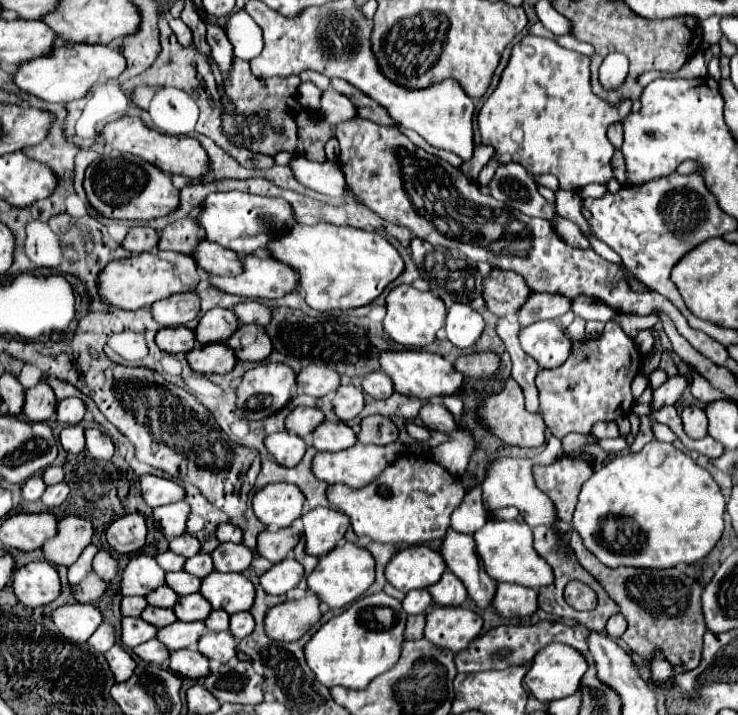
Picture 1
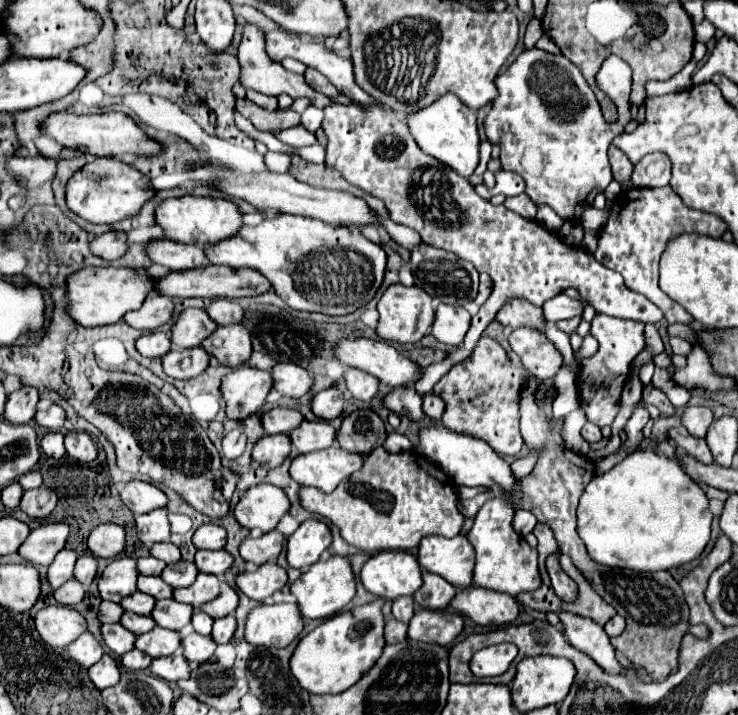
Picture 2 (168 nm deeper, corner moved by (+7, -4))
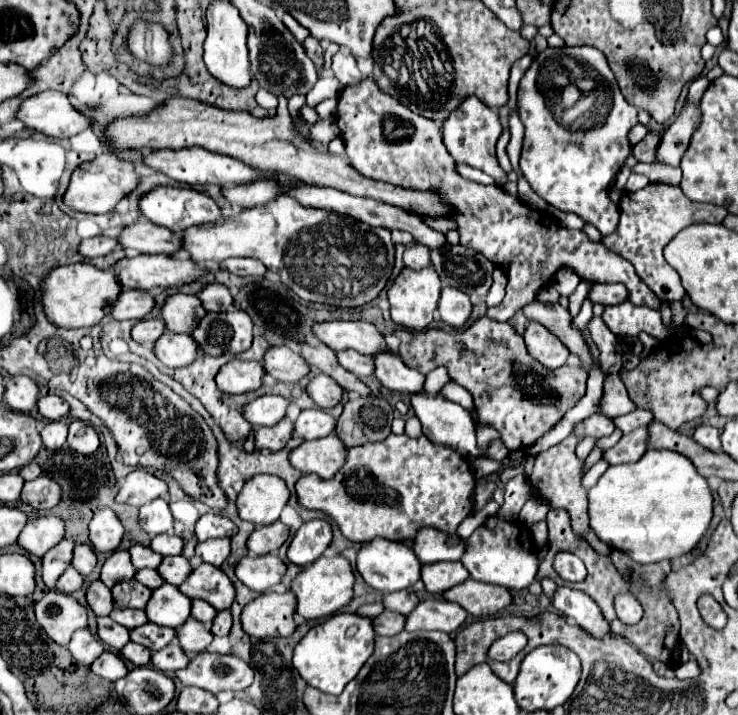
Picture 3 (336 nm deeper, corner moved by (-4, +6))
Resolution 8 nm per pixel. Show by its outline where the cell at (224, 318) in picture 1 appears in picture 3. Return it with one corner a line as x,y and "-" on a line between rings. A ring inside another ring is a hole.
182,292
168,296
166,304
162,306
162,318
166,322
166,328
178,334
192,334
196,326
200,326
200,320
204,316
206,316
206,310
200,298
188,296

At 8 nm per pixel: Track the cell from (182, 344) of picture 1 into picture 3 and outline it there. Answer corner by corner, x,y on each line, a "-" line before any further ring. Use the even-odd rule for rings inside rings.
144,318
132,328
132,338
140,344
154,346
156,340
164,334
164,330
166,330
166,326
164,326
162,318

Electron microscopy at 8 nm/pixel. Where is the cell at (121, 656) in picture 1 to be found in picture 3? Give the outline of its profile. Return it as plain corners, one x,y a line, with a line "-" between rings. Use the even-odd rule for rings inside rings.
104,652
100,658
96,658
92,662
90,668
92,668
94,674
98,674
104,680
110,680
110,682
116,682
118,678
124,678
128,674
124,660
114,652

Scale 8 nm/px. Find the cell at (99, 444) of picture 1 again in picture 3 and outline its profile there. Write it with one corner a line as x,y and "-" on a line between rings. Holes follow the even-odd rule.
74,420
70,422
70,432
68,432
68,446
84,456
94,454
100,448
100,438
98,432
82,420

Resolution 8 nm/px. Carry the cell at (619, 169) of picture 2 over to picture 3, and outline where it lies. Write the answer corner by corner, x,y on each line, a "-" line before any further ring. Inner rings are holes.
654,130
654,132
648,132
644,140
640,140
634,148
632,148
632,154
638,162
652,162
654,158
654,152
656,152
656,142
660,142
660,132

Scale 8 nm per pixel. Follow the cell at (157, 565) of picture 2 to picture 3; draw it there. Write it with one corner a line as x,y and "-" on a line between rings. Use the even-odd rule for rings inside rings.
134,544
130,548
132,554
132,564
140,570
140,568
158,568
162,562
162,556
156,554
152,548
142,546
142,544

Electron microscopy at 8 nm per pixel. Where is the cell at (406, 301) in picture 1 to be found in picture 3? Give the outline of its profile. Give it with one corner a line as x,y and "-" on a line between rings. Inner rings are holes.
432,266
418,272
404,268
400,276
394,280
394,284
388,288
388,300
390,300
392,320
398,326
408,328
408,330
418,330
418,332
426,330
432,322
432,314
440,300
440,278
436,270
432,270

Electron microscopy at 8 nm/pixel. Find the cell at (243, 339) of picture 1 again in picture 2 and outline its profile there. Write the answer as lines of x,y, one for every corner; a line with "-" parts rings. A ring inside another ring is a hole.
241,324
219,326
211,336
207,336
201,346
205,352
217,358
221,366
243,366
251,356
251,336

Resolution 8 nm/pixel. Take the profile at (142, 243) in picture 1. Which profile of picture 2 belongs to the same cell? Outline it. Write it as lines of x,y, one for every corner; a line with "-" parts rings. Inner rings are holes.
107,232
101,236
95,236
89,246
91,254
103,258
103,260
117,260
127,252
127,240
121,232

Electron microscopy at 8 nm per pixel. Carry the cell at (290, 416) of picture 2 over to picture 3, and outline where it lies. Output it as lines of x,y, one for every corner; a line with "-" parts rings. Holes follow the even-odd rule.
260,396
248,406
244,406
244,418
248,418
254,428
276,426
286,416
290,404
292,400
284,396

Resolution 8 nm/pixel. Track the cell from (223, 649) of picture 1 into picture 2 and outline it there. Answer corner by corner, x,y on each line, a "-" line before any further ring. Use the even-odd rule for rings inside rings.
197,632
187,634
181,644
183,644
183,654
185,654
185,658
187,658
189,662
197,662
197,664
207,662
207,660
213,656
215,648
217,648
217,644
213,642
211,636
201,636
201,634
197,634

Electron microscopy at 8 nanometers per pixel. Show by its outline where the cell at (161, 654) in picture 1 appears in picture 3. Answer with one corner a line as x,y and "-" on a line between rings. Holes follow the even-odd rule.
128,642
124,648
122,648
122,656
128,658
134,666
146,666
150,662
150,656
152,652
136,642

